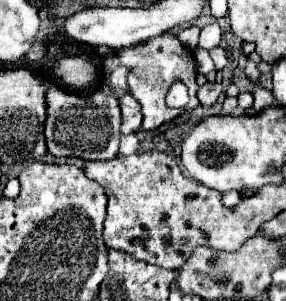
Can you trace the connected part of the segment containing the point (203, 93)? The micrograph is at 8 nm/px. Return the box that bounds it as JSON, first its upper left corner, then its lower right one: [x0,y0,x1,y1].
[197,84,221,106]

